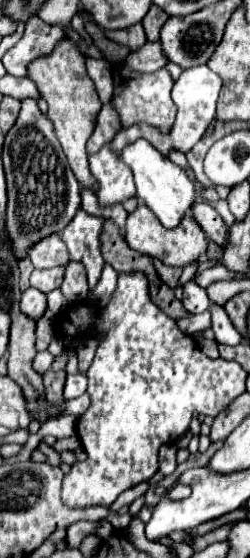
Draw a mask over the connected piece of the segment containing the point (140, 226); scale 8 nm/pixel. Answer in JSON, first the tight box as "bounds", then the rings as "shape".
{"bounds":[126,204,208,266],"shape":[[[140,204],[132,214],[128,214],[126,230],[128,230],[126,242],[132,250],[146,254],[150,258],[158,258],[166,266],[188,266],[188,264],[200,262],[200,256],[206,254],[208,250],[208,238],[192,216],[186,216],[176,230],[168,230],[160,226],[158,218],[154,218],[154,212],[150,212],[148,206],[144,204]]]}

